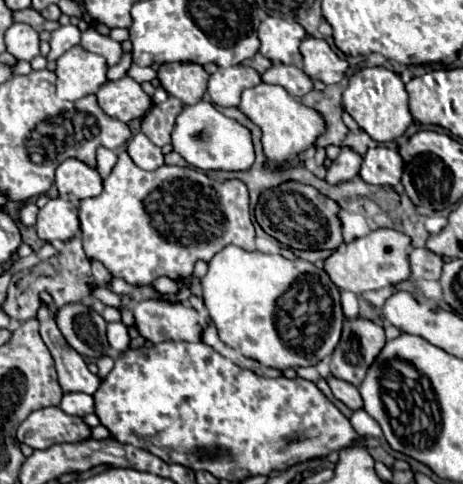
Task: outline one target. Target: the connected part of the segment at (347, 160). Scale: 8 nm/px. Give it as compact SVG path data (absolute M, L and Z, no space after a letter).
M344 145L340 155L330 163L326 181L328 183L340 183L340 181L348 181L348 179L356 177L360 163L362 163L362 157L356 151L352 151L350 147Z

